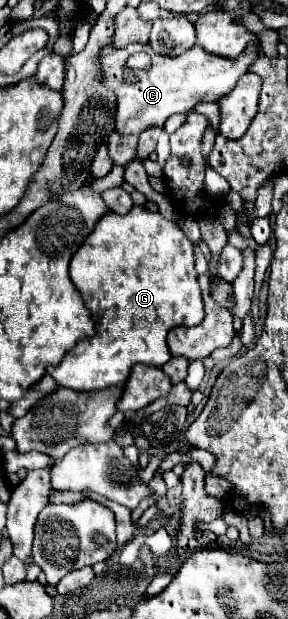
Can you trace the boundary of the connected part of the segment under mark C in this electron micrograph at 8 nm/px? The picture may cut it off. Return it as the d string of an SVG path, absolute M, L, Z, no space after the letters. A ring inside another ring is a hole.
M259 39L251 41L237 59L211 55L211 53L203 51L203 47L199 47L199 45L187 49L179 57L161 57L155 51L151 51L151 45L141 45L141 43L129 45L127 49L105 47L101 51L103 83L107 87L113 87L113 91L117 95L117 131L121 135L139 135L141 131L145 131L149 127L163 127L171 115L187 113L201 101L221 99L223 95L233 91L239 77L243 73L247 73L249 65L257 57L259 57ZM139 51L149 53L153 59L153 65L149 71L135 71L135 77L139 77L135 83L125 83L123 69L125 69L127 57L133 53L139 53Z

